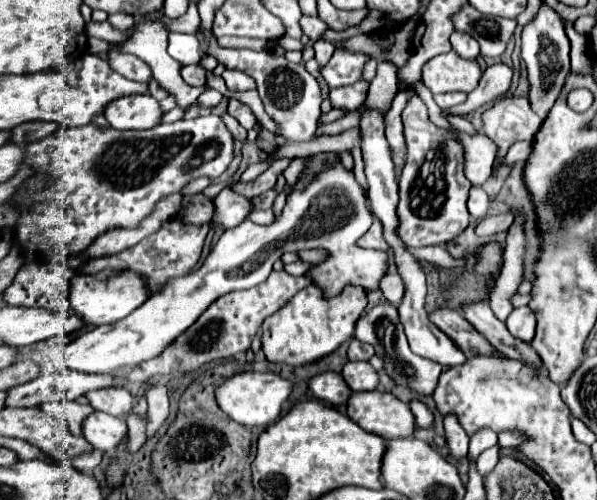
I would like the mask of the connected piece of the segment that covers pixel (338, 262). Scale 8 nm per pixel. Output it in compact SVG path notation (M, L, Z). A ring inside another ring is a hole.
M323 161L323 169L315 175L315 179L311 179L311 183L303 191L297 189L287 197L287 203L285 203L281 215L275 217L275 221L271 225L257 225L251 219L245 219L237 227L227 229L221 235L221 239L217 241L217 245L211 249L209 257L205 259L205 263L199 271L189 273L179 279L171 279L159 293L151 295L139 309L135 309L125 319L109 323L109 325L99 325L87 333L81 333L75 341L63 345L63 347L49 347L49 349L41 351L37 357L37 365L41 367L41 373L49 373L49 371L55 371L59 367L59 363L65 361L65 365L73 371L89 371L89 373L101 375L101 373L117 373L125 367L133 367L143 361L149 361L149 359L161 355L161 351L165 351L165 347L169 347L169 343L173 343L181 333L185 333L215 299L219 299L225 293L239 291L239 289L251 289L251 287L263 283L269 277L273 263L279 261L281 255L287 251L303 251L303 249L327 249L329 251L327 261L323 261L321 265L317 265L315 269L310 269L306 273L306 276L313 277L315 285L325 287L327 295L333 295L333 293L329 293L333 289L339 289L339 293L341 293L341 289L347 283L361 285L363 289L377 289L379 279L387 271L387 253L357 247L357 239L367 233L371 223L373 223L373 213L369 209L367 191L355 181L355 173L351 169L345 169L341 165L341 161L335 161L335 163Z

